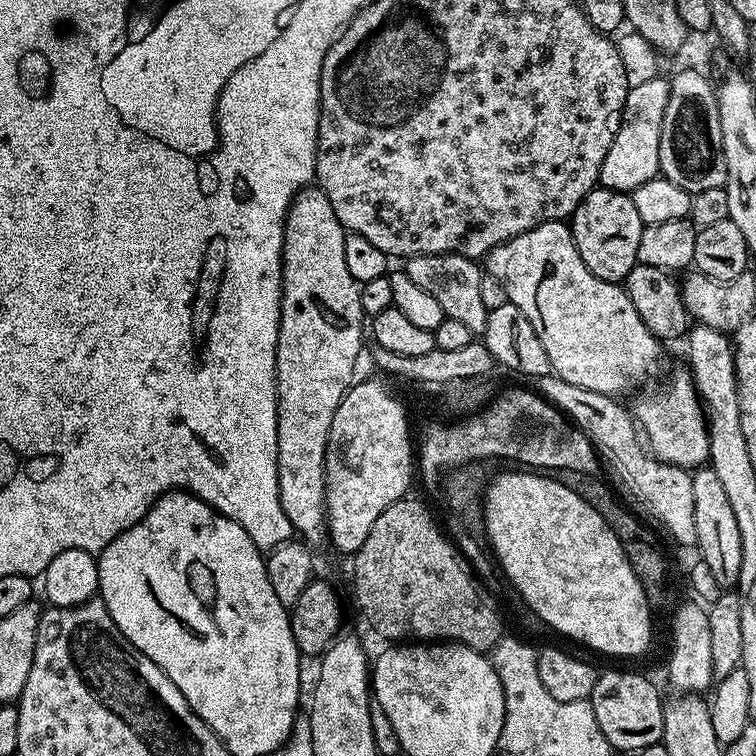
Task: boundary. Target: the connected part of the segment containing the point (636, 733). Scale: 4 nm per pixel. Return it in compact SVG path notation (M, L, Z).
M603 672L596 677L596 685L590 697L594 718L602 726L602 734L613 749L631 754L639 748L659 744L664 738L664 705L660 692L644 676L636 672Z

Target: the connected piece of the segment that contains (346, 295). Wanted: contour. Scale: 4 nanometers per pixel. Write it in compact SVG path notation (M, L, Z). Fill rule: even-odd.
M319 186L301 188L288 209L288 217L284 220L284 258L282 261L282 291L280 294L280 329L278 330L278 346L276 347L276 413L278 414L278 490L282 510L286 510L286 518L290 518L293 529L299 539L309 546L325 543L328 535L328 520L324 517L324 463L326 462L326 442L330 434L330 422L334 418L334 410L338 410L338 402L348 392L353 383L352 375L356 372L356 359L360 356L360 347L366 340L365 314L360 305L360 285L346 270L346 246L344 245L345 228L338 222L338 214L334 214L334 206L330 206L330 198Z

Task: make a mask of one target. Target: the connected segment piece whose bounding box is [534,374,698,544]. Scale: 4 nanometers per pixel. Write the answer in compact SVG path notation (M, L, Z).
M549 374L539 377L534 384L535 391L550 404L556 405L581 432L588 436L592 447L616 471L624 488L636 500L648 507L648 512L664 524L664 528L680 544L692 544L698 540L696 527L696 507L694 506L694 488L692 472L679 468L676 464L667 464L657 460L642 443L638 425L629 409L620 405L614 396L598 394L598 390L582 390L574 382L566 382L560 376Z

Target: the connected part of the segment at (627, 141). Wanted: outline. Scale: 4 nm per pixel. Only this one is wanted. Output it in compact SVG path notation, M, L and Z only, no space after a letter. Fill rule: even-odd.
M657 74L649 81L629 87L620 112L620 124L613 131L610 150L606 150L606 158L602 162L599 187L631 194L635 188L642 186L642 182L650 182L660 175L658 146L664 107L668 101L668 85L669 81L663 80L663 75Z

